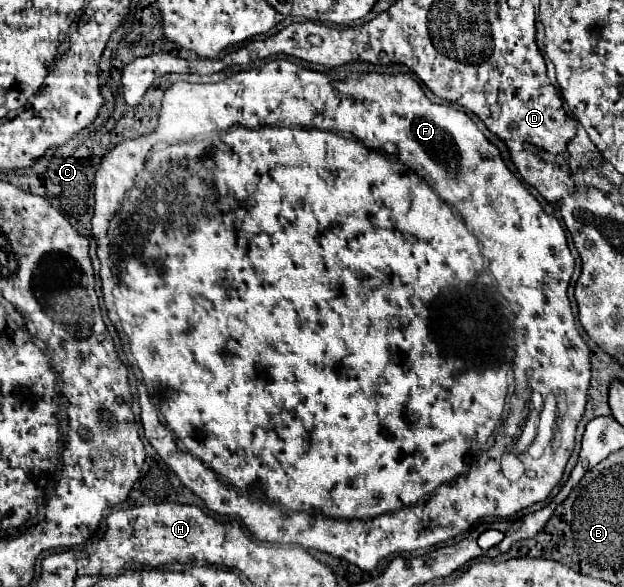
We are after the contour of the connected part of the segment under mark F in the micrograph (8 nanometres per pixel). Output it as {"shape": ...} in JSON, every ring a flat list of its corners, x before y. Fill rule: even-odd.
{"shape":[[275,59,275,61,271,61,271,63,265,63,261,69,239,71,237,75,233,75,233,77,229,77,229,79,225,79,225,81,219,81,219,83,187,83,187,81,179,81,179,83,171,85,171,87,165,91,157,129,155,129,151,135,145,135,145,137,139,137,139,139,133,139,133,141,121,141,111,153,107,153,107,155,101,159,101,165,99,165,97,173,95,173,95,215,93,215,93,221,91,221,91,223,93,223,91,233,93,233,95,239,107,239,107,223,109,223,111,219,113,219,111,229,109,229,111,246,109,248,97,248,97,256,100,250,103,252,103,255,104,252,108,252,109,260,112,264,111,270,117,277,112,295,119,317,119,324,114,325,111,320,110,322,113,325,113,330,115,329,116,333,118,333,123,352,127,358,127,363,132,367,137,378,137,384,139,382,137,389,139,389,139,405,141,405,143,433,145,433,145,437,149,439,149,443,155,447,155,451,161,455,161,459,177,473,177,477,181,479,181,483,183,483,185,487,189,487,195,495,199,495,211,511,221,513,221,515,239,517,239,519,247,525,247,529,251,531,251,535,253,535,255,539,267,541,267,543,281,543,281,545,293,545,293,543,295,543,295,545,301,545,301,547,305,547,305,549,325,551,325,553,329,553,329,555,333,555,333,557,345,559,345,561,357,565,357,567,363,569,363,571,373,571,373,569,377,567,377,563,379,563,383,557,391,555,391,553,415,551,415,549,433,547,433,545,437,545,437,543,443,543,443,541,447,541,447,539,453,539,453,537,465,533,465,531,467,531,477,519,481,519,481,517,509,517,509,515,513,515,513,513,517,513,517,511,521,511,521,509,525,509,525,507,529,507,529,505,533,505,533,503,545,501,547,495,551,493,551,489,561,481,563,471,565,471,565,465,567,465,567,461,569,461,569,457,571,457,571,453,573,453,573,447,575,447,575,429,577,429,577,423,581,421,583,411,585,411,587,389,589,389,589,379,591,379,591,365,589,365,589,355,591,355,591,353,589,353,585,341,581,339,581,335,579,335,577,329,575,329,573,309,571,309,571,303,569,303,569,299,567,299,567,287,569,287,569,279,571,279,571,275,573,275,573,265,575,265,575,259,573,259,573,255,571,255,571,251,569,251,569,247,567,247,567,237,565,237,565,233,563,233,559,221,553,219,553,217,549,217,549,215,541,209,539,201,527,191,527,187,507,169,507,165,503,163,503,159,501,159,497,147,487,141,487,137,483,135,483,131,479,131,479,127,473,123,473,119,471,119,465,111,461,111,461,109,431,103,431,101,425,97,425,93,421,91,419,83,413,81,409,75,403,75,403,73,401,73,401,75,365,73,365,75,359,75,359,77,349,77,349,79,345,79,345,81,339,83,339,81,333,81,327,73,317,73,317,71,303,69,303,67,295,65,295,63,289,61,289,59],[337,133,351,133,351,135,355,135,355,139,367,143,367,147,373,149,373,151,369,151,363,143,359,143,359,141,355,141,355,139,345,139,345,137,337,135],[511,307,513,307,513,313,515,313,515,321,513,321,515,335,511,335],[511,359,513,359,515,387,519,387,519,389,531,389,531,391,539,392,541,395,545,395,545,393,551,391,551,393,557,397,559,411,561,411,561,413,559,413,557,431,555,431,555,439,553,439,551,445,545,449,545,453,543,453,539,459,531,459,531,457,527,457,527,455,521,455,521,461,523,461,523,465,525,465,525,475,523,475,519,481,509,481,509,479,505,479,505,475,501,473,501,463,499,463,499,461,501,461,501,455,503,455,503,451,505,451,501,445,493,445,495,451,483,451,483,453,479,453,475,458,465,459,469,453,477,453,477,451,487,443,487,439,495,433,495,427,497,427,497,423,499,423,499,419,501,419,501,415,503,415,503,407,505,407,507,373,495,373,493,367,503,365,503,363,505,363,505,365,511,365],[205,463,207,463,219,477,227,479,227,483,231,483,239,493,249,493,249,495,253,495,255,501,251,501,251,497,239,495,231,485,219,481,217,475,215,475]]}

